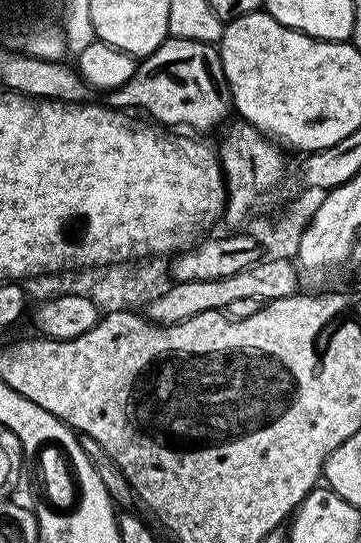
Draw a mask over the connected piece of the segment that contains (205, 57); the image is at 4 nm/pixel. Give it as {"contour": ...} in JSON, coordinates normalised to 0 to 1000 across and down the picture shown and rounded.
{"contour":[[[471,66],[410,107],[393,109],[382,116],[371,140],[352,153],[335,155],[332,160],[294,175],[291,188],[310,199],[388,195],[399,203],[399,206],[393,204],[399,212],[421,210],[421,214],[407,214],[454,234],[526,236],[532,241],[584,239],[596,230],[604,234],[609,228],[626,227],[645,203],[640,166],[623,147],[623,133],[607,109],[604,90],[582,77],[501,74]]]}

